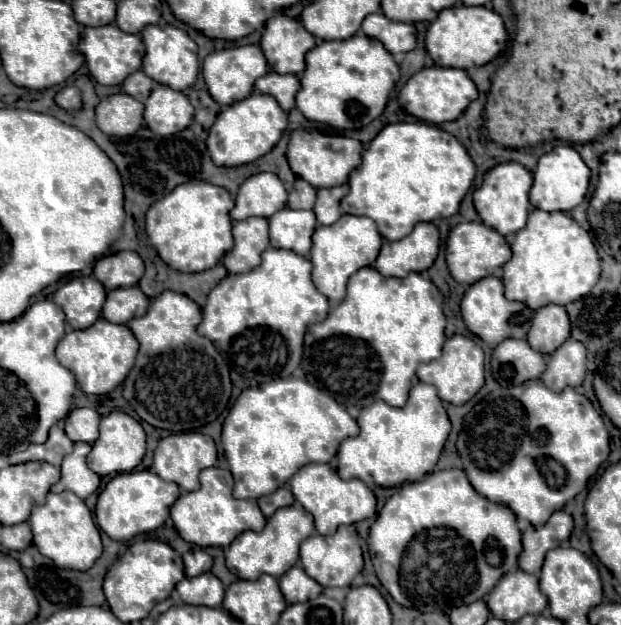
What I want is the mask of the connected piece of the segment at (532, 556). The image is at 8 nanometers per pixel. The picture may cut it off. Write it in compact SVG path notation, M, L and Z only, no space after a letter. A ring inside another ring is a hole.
M554 511L550 521L542 527L530 527L522 535L522 553L520 553L520 567L526 573L538 575L542 569L542 561L546 551L562 545L568 541L574 529L574 521L566 511Z

